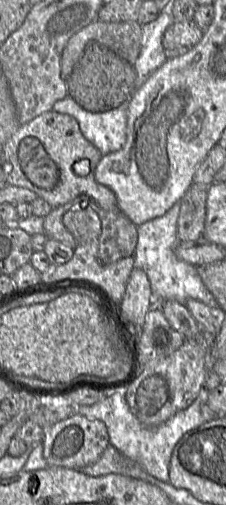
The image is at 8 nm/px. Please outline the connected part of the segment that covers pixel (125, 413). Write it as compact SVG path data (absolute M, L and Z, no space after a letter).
M120 388L113 393L106 393L106 396L94 405L75 407L75 414L83 415L89 420L102 421L108 431L109 443L114 448L137 463L149 475L168 482L169 463L175 445L186 433L205 423L200 410L203 396L197 398L191 405L177 412L161 425L146 427L131 412L126 401L126 391L127 388Z

